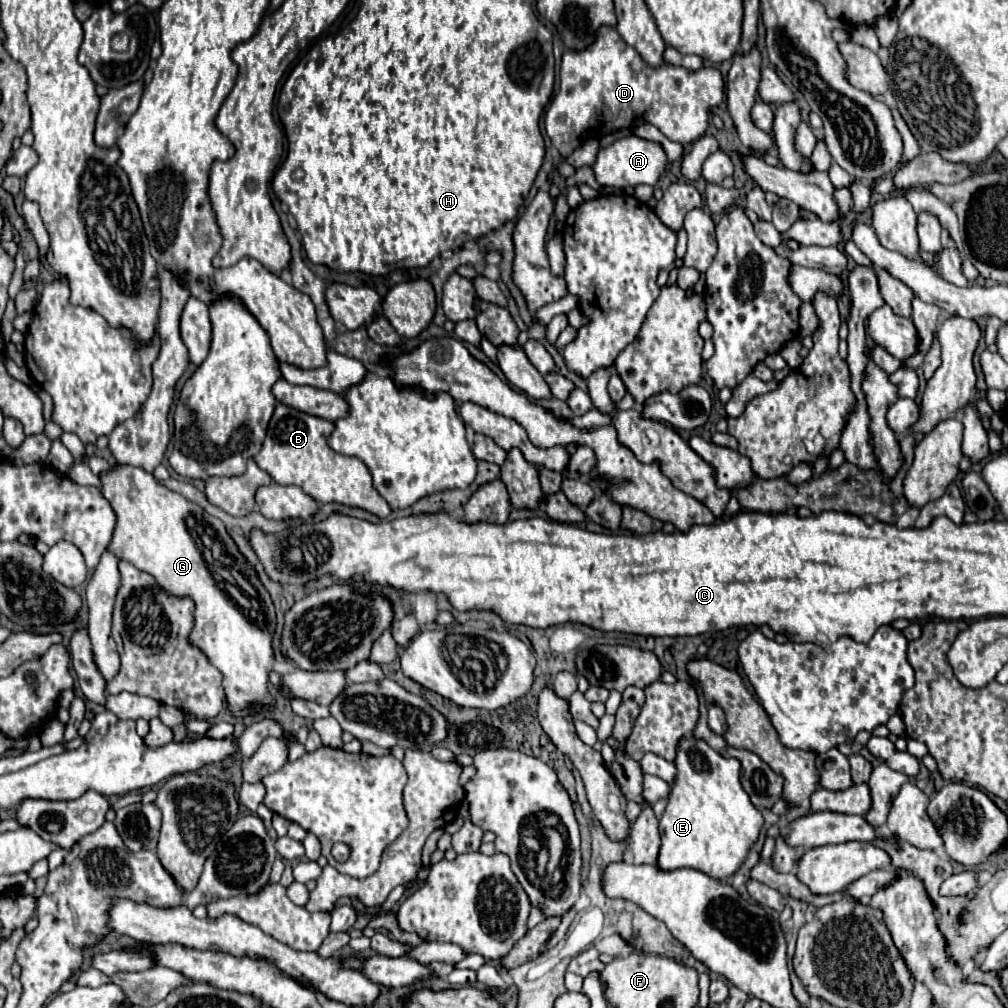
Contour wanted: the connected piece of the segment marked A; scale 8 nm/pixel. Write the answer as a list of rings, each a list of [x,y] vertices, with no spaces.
[[[629,135],[629,137],[617,139],[613,145],[601,149],[597,153],[597,161],[593,165],[593,171],[595,171],[599,185],[625,189],[625,187],[635,187],[639,183],[655,185],[663,177],[667,163],[669,163],[669,159],[667,159],[667,155],[659,143],[641,139],[637,135]]]

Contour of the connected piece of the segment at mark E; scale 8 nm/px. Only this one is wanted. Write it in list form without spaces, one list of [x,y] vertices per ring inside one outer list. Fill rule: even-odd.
[[[689,737],[681,739],[675,765],[677,779],[667,809],[659,819],[661,851],[657,867],[661,871],[691,867],[713,879],[725,881],[737,873],[747,859],[763,827],[763,815],[739,783],[741,765],[737,759],[727,759],[705,741]]]

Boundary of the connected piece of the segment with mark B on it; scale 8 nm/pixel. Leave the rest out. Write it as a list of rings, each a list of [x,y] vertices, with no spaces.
[[[279,403],[269,421],[263,449],[255,455],[255,463],[265,469],[277,485],[297,485],[317,503],[341,503],[347,507],[365,509],[379,519],[387,519],[391,509],[375,491],[369,469],[355,457],[335,453],[327,445],[327,437],[331,431],[331,421],[301,413]]]

